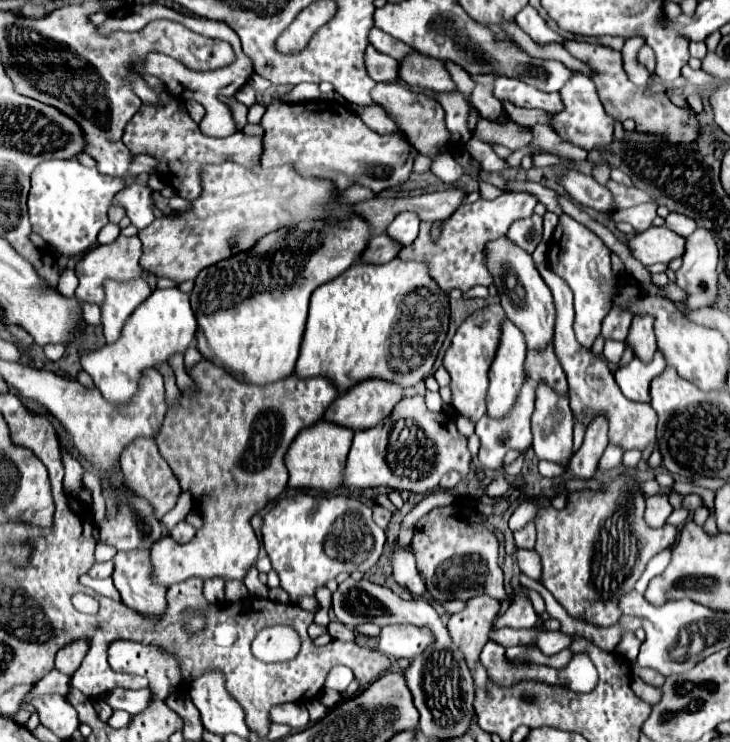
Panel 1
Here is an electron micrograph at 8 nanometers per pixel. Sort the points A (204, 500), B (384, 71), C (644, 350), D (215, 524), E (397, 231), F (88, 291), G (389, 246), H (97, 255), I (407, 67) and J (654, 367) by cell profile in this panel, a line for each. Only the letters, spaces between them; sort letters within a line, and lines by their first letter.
A D
B
C
E
F H
G
I
J

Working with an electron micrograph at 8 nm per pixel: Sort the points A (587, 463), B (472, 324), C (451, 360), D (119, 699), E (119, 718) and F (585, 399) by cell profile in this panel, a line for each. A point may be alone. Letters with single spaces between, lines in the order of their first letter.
A
B C
D
E
F

